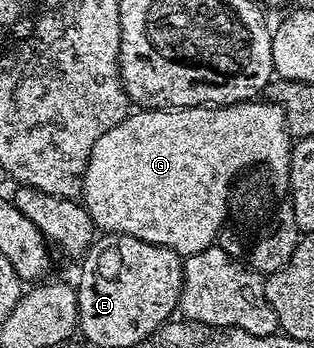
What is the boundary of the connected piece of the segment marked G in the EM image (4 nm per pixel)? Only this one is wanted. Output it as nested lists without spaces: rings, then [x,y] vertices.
[[[270,100],[234,102],[232,106],[181,106],[166,110],[139,108],[134,112],[128,113],[127,117],[121,119],[113,128],[109,128],[109,132],[105,132],[105,136],[101,136],[101,140],[97,140],[93,144],[87,167],[83,173],[81,201],[87,207],[89,216],[94,220],[96,227],[100,231],[109,234],[128,234],[137,240],[145,240],[149,244],[157,244],[158,246],[175,250],[180,256],[196,254],[213,245],[216,239],[220,237],[219,229],[224,229],[223,194],[227,194],[227,178],[231,178],[231,174],[235,174],[235,170],[239,170],[239,166],[244,166],[248,162],[259,161],[260,158],[267,158],[268,161],[274,163],[278,162],[279,167],[283,168],[289,164],[291,159],[292,145],[293,135],[287,131],[285,112],[275,102]]]

